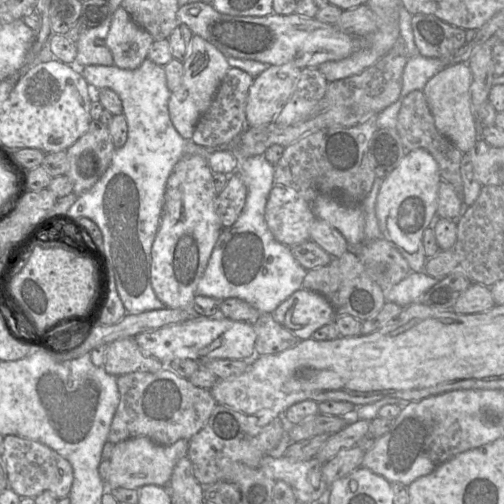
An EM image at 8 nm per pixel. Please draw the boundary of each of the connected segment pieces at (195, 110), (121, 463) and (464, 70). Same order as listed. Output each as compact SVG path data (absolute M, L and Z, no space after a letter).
M194 35L191 43L191 54L183 63L183 77L180 86L171 92L168 110L171 121L184 139L192 139L195 127L208 110L227 71L230 68L227 57L215 46L198 35Z
M137 436L115 444L105 480L107 490L139 489L149 484L167 487L177 462L187 455L188 442L189 440L179 439L173 444L161 445L146 436Z
M456 63L446 66L430 78L423 89L436 128L463 154L468 152L480 138L480 130L471 111L471 82L472 72L468 64Z

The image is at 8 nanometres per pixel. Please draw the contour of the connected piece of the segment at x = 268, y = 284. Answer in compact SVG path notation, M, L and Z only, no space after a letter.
M263 155L241 157L235 172L247 187L246 202L236 222L221 231L197 285L196 295L218 300L238 298L260 313L272 314L280 303L303 288L302 282L308 270L297 262L290 247L273 237L265 221L266 203L275 185L274 168Z

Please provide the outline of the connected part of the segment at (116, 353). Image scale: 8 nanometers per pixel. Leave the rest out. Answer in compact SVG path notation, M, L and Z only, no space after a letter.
M123 338L108 345L105 371L121 376L137 371L155 373L165 368L164 362L146 354L134 338Z

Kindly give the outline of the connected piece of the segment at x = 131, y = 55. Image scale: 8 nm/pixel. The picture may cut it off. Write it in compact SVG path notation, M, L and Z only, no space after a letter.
M123 7L113 12L106 44L115 66L129 70L138 68L147 59L154 41L151 34L141 28Z

